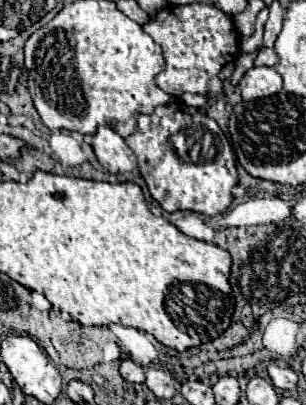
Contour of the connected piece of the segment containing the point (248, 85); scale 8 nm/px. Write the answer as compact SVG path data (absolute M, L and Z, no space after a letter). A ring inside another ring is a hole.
M253 66L245 72L239 82L243 100L257 100L263 96L273 96L283 88L283 78L275 68L269 66Z

